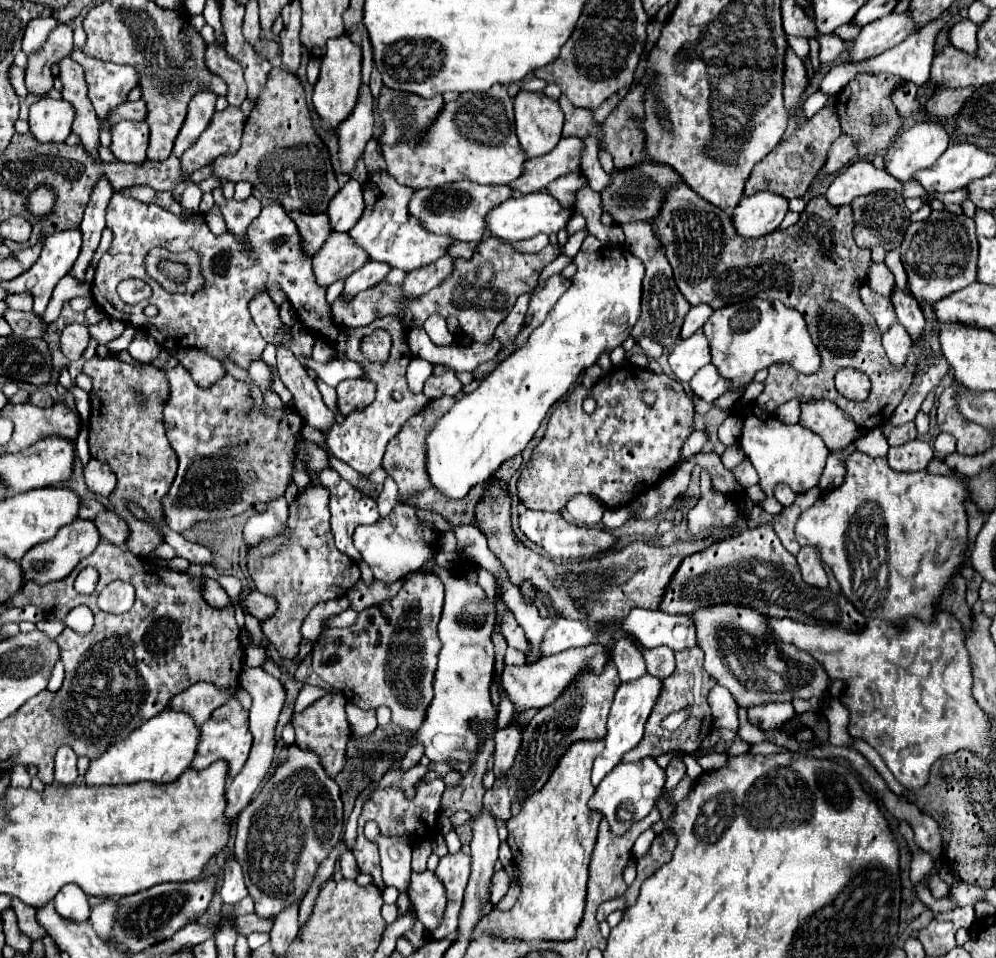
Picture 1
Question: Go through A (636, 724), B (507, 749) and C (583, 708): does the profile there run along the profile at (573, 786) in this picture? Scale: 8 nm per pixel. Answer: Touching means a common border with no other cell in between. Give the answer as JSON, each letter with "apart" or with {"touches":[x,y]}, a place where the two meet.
{"A":{"touches":[592,764]},"B":"apart","C":{"touches":[557,762]}}

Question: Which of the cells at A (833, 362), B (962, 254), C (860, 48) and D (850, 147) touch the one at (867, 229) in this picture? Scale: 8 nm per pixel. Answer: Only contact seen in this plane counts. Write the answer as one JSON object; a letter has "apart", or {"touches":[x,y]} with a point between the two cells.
{"A":{"touches":[852,231]},"B":{"touches":[904,235]},"C":"apart","D":"apart"}

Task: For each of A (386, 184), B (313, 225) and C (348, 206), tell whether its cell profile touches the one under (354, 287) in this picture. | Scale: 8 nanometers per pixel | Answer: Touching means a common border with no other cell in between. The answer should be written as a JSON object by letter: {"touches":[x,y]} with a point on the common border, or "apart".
{"A":{"touches":[383,261]},"B":"apart","C":"apart"}

